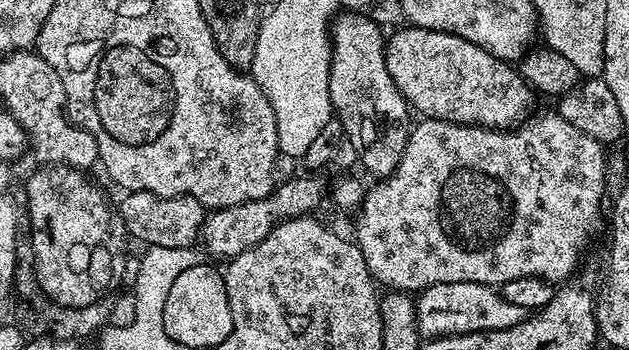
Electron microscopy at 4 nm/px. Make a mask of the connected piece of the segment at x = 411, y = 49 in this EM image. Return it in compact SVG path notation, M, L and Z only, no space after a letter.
M402 26L391 32L394 33L389 33L385 41L388 74L415 113L422 112L418 114L431 120L446 120L450 124L472 124L499 130L509 130L531 115L530 107L536 92L513 63L496 58L488 54L488 50L447 32L417 26Z

